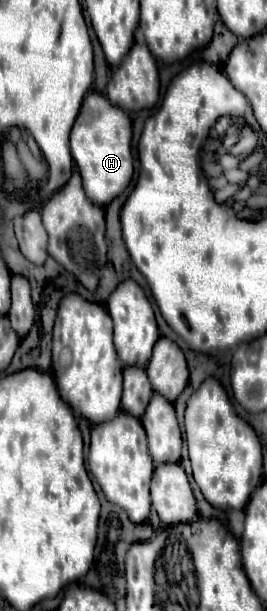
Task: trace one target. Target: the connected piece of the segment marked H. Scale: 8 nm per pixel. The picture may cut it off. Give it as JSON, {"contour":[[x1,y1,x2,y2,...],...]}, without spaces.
{"contour":[[90,92,80,108,80,114,70,132,70,150,76,162,76,168,82,176,84,192,92,204,108,206,116,196,120,196,134,176,134,158,132,158,132,122,126,112,112,106,108,98,98,92]]}

